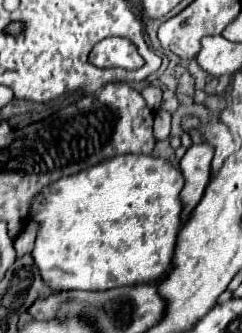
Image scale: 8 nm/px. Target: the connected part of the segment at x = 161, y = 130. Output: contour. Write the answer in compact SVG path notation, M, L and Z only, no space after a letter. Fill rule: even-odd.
M156 112L156 118L154 118L154 136L156 140L166 140L170 136L170 120L172 120L172 114L170 112Z

